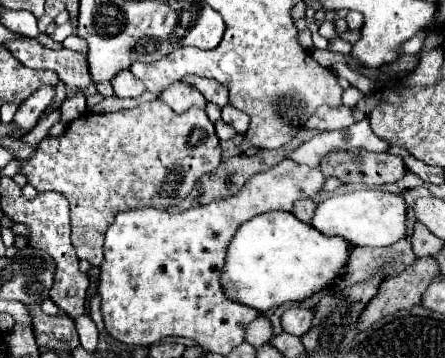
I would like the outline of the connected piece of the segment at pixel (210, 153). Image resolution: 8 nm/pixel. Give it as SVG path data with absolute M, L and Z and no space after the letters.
M161 98L143 102L131 110L119 110L113 114L83 114L73 120L63 138L43 138L35 156L25 160L21 172L27 176L39 192L53 190L63 192L71 204L71 242L79 260L87 260L91 266L103 262L103 236L113 224L119 212L151 206L169 208L179 204L195 188L195 182L213 172L221 162L221 146L215 134L215 126L205 114L191 106L185 114L173 114Z

